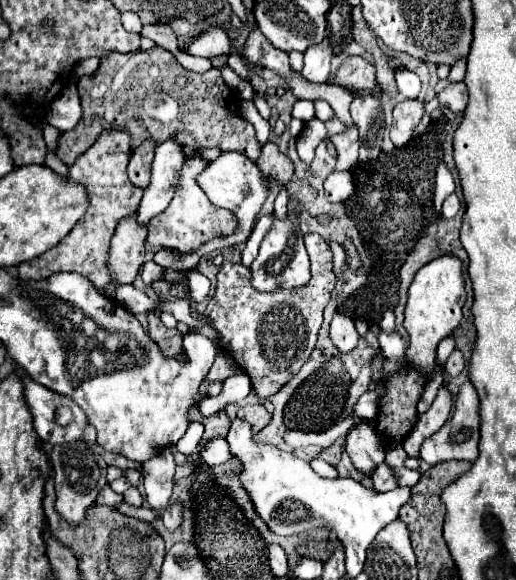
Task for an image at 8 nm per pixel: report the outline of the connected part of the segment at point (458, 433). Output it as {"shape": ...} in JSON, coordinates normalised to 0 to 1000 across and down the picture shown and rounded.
{"shape":[[[901,657],[890,671],[890,681],[882,688],[882,712],[878,719],[831,757],[824,757],[812,771],[812,788],[828,798],[828,802],[847,802],[855,795],[874,795],[874,791],[897,791],[897,795],[913,795],[924,788],[924,767],[928,767],[928,688],[924,688],[924,674],[921,667]]]}

